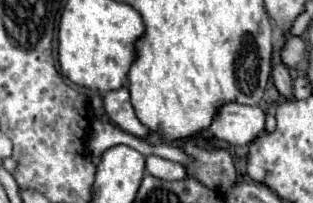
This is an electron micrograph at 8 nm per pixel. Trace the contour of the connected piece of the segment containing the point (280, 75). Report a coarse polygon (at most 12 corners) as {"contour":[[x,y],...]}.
{"contour":[[282,63],[274,65],[272,79],[284,99],[292,99],[292,77]]}

